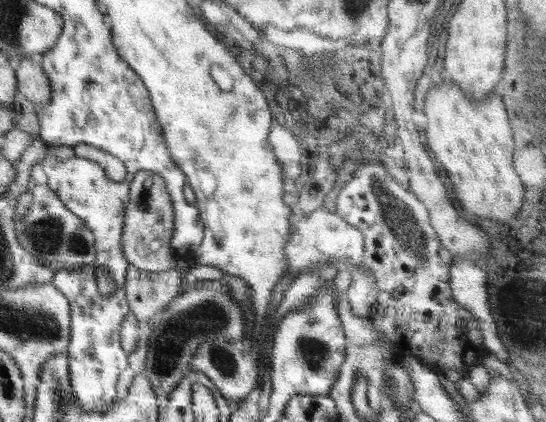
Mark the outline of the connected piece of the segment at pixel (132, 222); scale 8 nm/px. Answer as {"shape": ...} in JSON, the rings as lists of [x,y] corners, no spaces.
{"shape":[[[151,171],[137,172],[130,184],[120,240],[128,264],[146,272],[164,272],[176,268],[175,254],[170,247],[174,220],[173,203],[163,177]]]}

